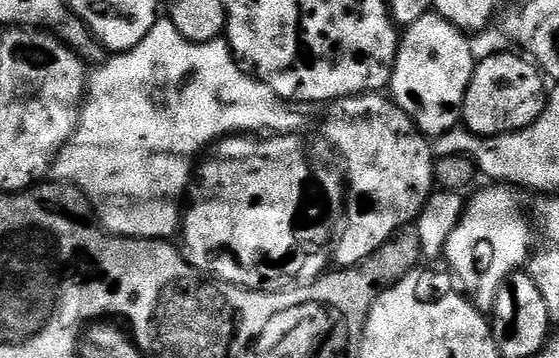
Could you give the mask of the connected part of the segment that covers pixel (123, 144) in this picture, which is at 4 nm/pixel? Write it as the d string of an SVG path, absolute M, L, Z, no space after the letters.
M166 16L159 17L136 48L107 57L95 70L86 83L77 129L55 156L52 174L82 191L97 221L123 238L170 240L179 233L180 211L196 159L215 142L227 136L297 135L314 118L313 105L287 102L268 84L247 74L225 41L196 44L184 40Z

